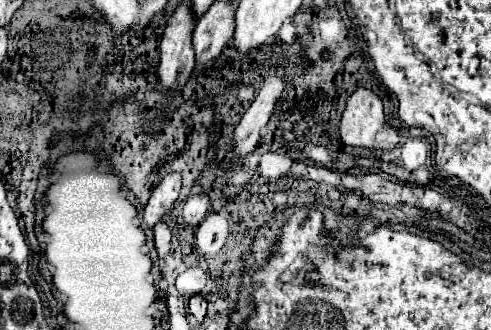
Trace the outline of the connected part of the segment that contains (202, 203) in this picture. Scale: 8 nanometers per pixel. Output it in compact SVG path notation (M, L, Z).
M198 194L198 196L188 198L184 204L184 212L182 212L184 222L190 226L198 226L206 218L208 208L210 208L210 200L206 194Z

